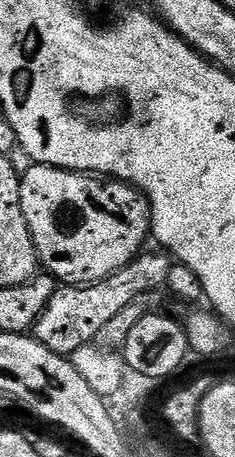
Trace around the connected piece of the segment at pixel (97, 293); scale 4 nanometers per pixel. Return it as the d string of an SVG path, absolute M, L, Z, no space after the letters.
M164 250L156 251L146 251L138 255L136 260L115 270L115 274L103 278L97 284L58 287L47 302L43 314L39 314L36 324L33 325L32 335L43 346L47 346L47 350L66 358L73 357L75 350L79 350L84 344L94 343L99 330L102 330L103 326L124 307L147 297L145 295L155 291L156 288L166 287L171 257Z

